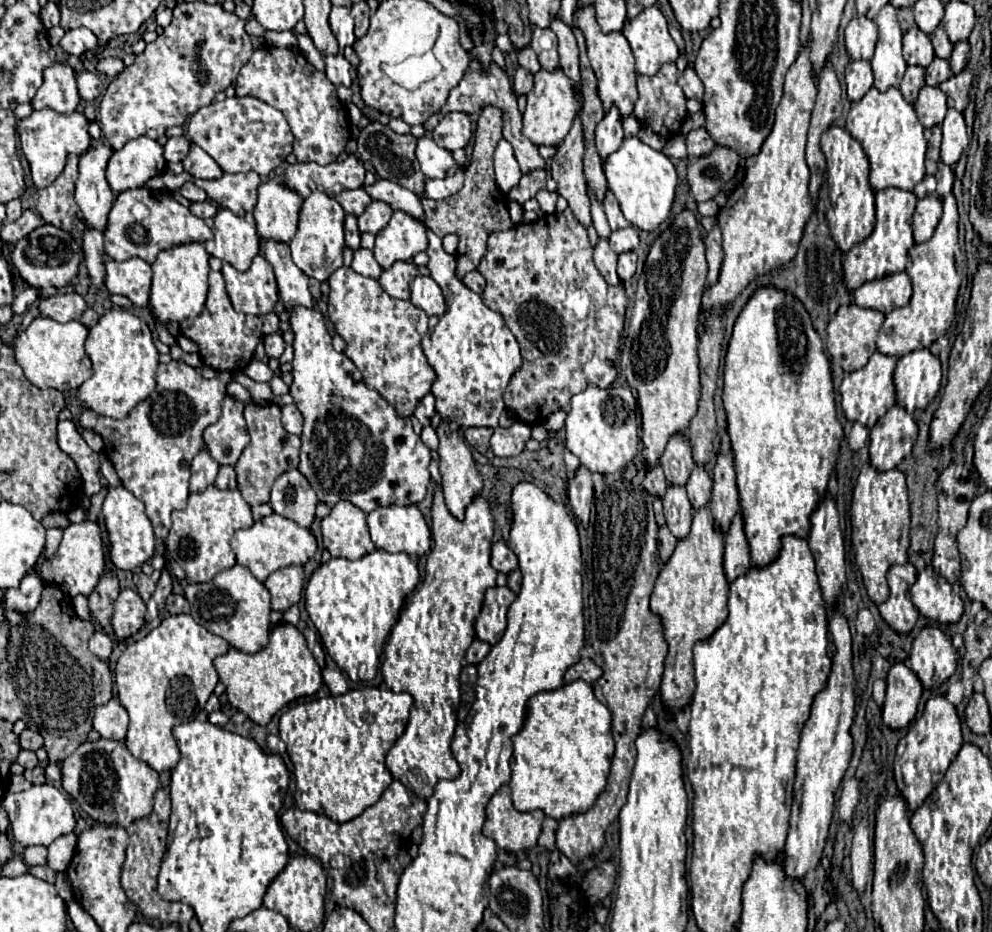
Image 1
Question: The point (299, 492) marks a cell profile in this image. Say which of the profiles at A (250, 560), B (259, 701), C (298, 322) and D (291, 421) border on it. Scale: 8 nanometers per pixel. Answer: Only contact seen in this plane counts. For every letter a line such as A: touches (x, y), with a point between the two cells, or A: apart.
A: touches (291, 520)
B: apart
C: touches (308, 484)
D: apart

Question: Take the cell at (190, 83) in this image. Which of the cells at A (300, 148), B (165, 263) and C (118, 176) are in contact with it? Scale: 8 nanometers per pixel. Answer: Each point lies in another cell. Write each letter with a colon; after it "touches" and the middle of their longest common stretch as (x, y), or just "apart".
A: touches (242, 67)
B: apart
C: touches (135, 138)

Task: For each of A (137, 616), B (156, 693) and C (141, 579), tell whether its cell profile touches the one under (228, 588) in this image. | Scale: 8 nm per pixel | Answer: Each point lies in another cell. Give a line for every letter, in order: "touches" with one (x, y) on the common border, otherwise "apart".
A: apart
B: touches (209, 630)
C: apart

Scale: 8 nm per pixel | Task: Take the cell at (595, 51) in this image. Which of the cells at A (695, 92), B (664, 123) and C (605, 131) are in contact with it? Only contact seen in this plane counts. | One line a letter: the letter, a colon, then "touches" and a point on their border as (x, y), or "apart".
A: apart
B: touches (637, 94)
C: touches (618, 110)

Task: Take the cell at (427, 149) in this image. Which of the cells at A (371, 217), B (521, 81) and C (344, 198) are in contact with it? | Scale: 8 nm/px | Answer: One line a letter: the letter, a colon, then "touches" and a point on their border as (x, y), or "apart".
A: apart
B: apart
C: apart

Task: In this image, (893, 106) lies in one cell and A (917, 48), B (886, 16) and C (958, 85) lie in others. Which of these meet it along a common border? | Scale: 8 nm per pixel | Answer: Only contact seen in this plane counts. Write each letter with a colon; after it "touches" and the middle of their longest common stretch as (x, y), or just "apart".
A: apart
B: touches (885, 90)
C: apart

